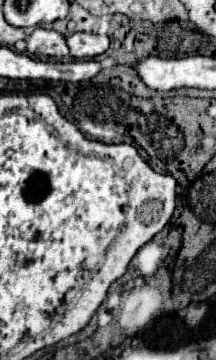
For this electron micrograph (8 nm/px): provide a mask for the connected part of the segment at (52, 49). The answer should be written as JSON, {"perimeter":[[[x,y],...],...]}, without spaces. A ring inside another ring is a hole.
{"perimeter":[[[37,27],[31,37],[27,39],[27,51],[37,57],[65,57],[69,55],[69,47],[65,43],[65,37],[53,29],[45,29],[45,27]]]}

